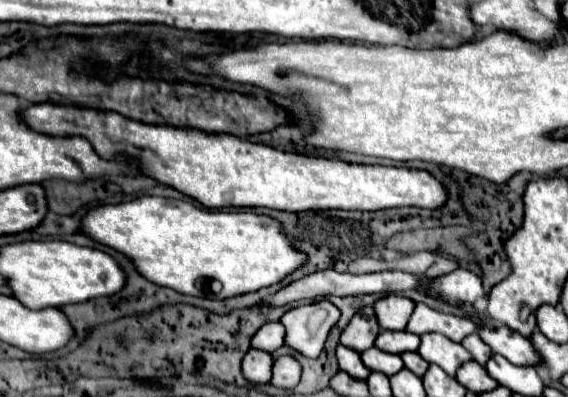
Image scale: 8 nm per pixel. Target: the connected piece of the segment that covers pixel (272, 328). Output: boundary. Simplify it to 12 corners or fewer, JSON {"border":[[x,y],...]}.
{"border":[[267,323],[251,347],[273,353],[283,345],[281,323]]}

